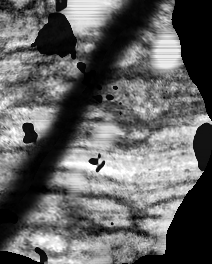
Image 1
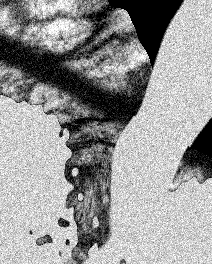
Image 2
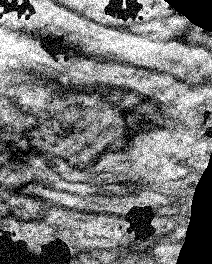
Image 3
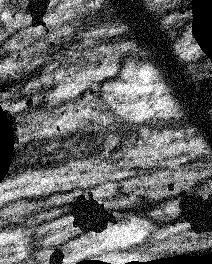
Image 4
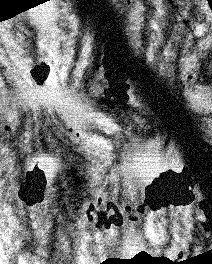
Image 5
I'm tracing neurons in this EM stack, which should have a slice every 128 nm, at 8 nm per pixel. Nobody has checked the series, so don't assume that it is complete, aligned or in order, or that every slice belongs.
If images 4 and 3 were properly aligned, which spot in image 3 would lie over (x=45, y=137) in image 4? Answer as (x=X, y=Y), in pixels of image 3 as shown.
(x=177, y=126)

